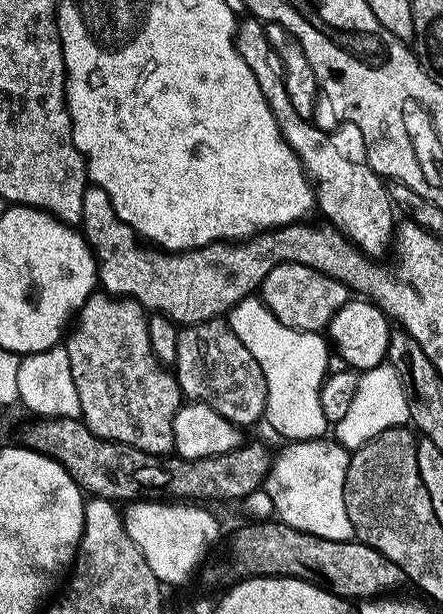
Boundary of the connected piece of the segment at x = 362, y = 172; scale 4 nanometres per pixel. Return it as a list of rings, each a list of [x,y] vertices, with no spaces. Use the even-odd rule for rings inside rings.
[[[246,17],[238,25],[238,52],[248,69],[260,81],[264,97],[280,125],[286,143],[300,157],[302,167],[316,187],[316,207],[326,214],[325,222],[345,235],[363,255],[378,261],[386,250],[391,250],[396,239],[396,208],[390,201],[390,192],[382,176],[376,175],[366,162],[364,137],[355,123],[346,123],[343,131],[329,135],[308,120],[302,119],[290,91],[286,88],[286,67],[270,40],[267,24],[260,19]]]

